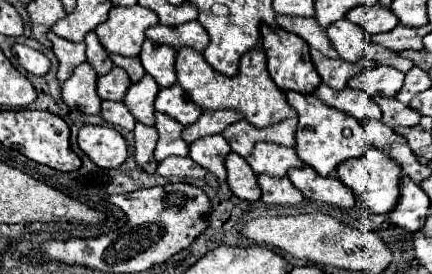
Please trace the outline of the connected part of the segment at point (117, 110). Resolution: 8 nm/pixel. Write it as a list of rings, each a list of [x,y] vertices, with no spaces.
[[[102,101],[102,117],[112,125],[118,125],[128,131],[132,131],[136,123],[134,115],[128,111],[128,107],[122,101]]]

